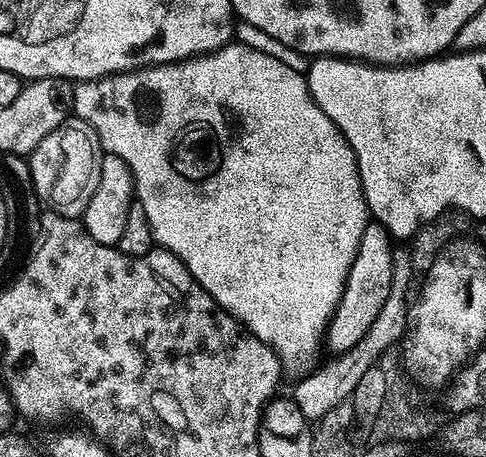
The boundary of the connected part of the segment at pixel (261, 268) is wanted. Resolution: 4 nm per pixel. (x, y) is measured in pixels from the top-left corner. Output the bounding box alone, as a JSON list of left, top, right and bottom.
[73,42,369,361]

